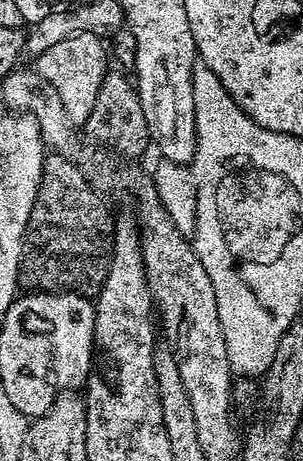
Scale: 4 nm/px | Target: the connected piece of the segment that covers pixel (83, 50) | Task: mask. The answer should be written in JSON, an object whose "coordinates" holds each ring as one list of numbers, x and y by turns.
{"coordinates":[[76,33,57,41,55,47,43,51,43,55,36,58,35,71,47,83,51,83,51,87,55,87,70,126,84,126,87,115,91,115,95,95,99,95,99,83,103,83,107,72,105,45,106,42,93,33]]}

